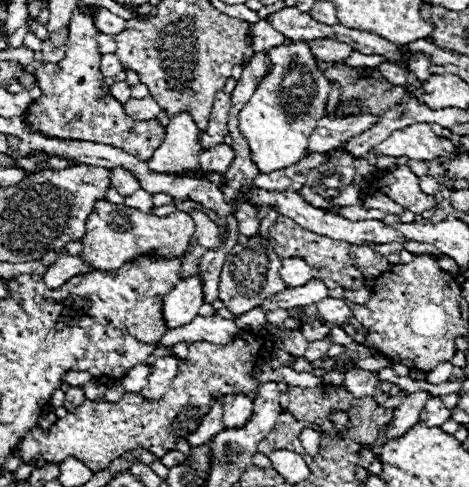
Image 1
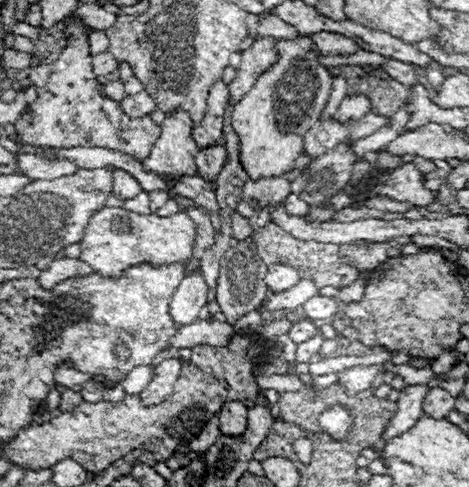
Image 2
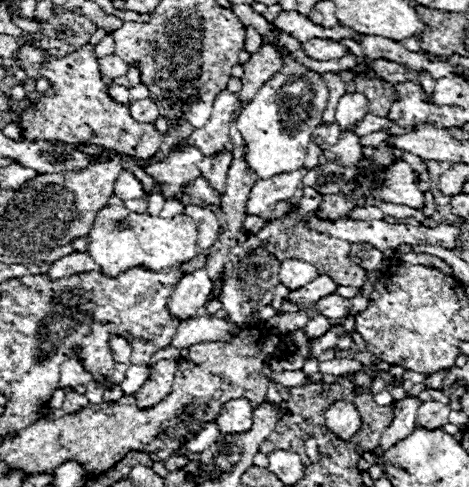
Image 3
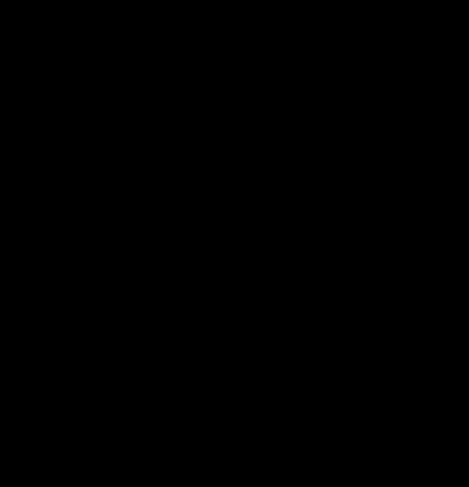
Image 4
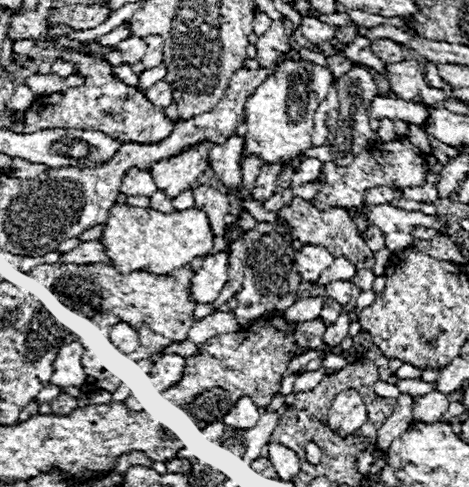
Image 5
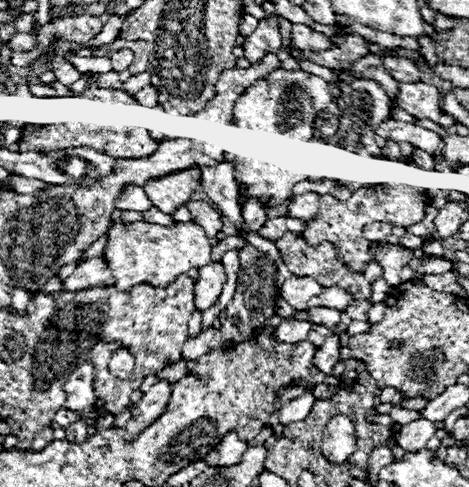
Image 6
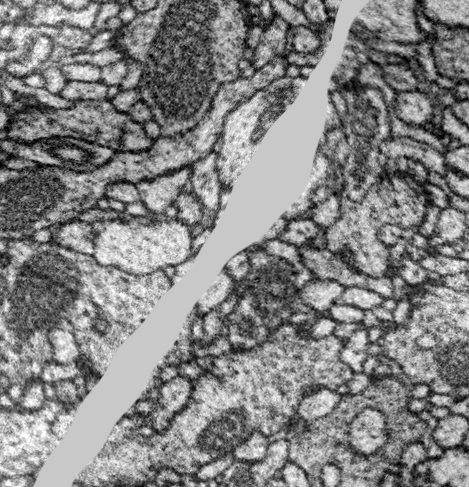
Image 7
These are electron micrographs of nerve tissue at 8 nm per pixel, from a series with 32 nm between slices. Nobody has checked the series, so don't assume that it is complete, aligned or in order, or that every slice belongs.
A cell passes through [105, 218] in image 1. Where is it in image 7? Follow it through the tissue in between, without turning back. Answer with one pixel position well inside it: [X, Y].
[139, 250]

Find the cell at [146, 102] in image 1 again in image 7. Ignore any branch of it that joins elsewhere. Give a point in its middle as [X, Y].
[139, 113]

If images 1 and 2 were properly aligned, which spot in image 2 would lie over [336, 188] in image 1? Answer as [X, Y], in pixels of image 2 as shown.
[325, 195]

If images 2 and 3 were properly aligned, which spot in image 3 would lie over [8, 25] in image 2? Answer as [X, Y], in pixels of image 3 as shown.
[16, 21]

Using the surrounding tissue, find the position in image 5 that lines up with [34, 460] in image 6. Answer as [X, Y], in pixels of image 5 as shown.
[16, 434]

